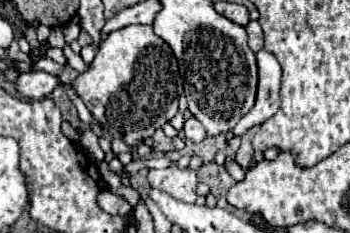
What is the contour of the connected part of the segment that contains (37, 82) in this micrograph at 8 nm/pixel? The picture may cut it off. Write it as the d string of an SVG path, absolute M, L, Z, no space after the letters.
M32 70L28 74L20 74L16 82L16 90L24 94L26 98L46 98L54 92L54 88L60 84L58 76L52 76L48 72Z

